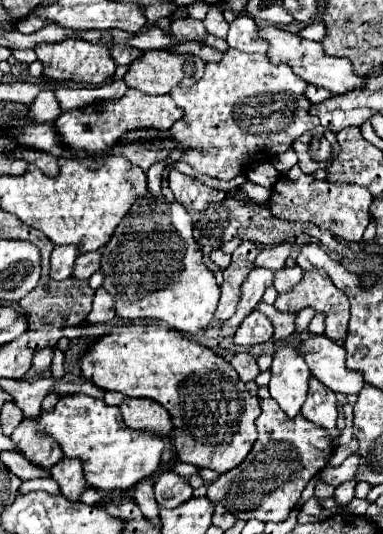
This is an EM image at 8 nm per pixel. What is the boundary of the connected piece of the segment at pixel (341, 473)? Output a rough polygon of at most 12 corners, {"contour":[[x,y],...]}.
{"contour":[[357,454],[341,466],[323,468],[321,482],[339,486],[355,476]]}

